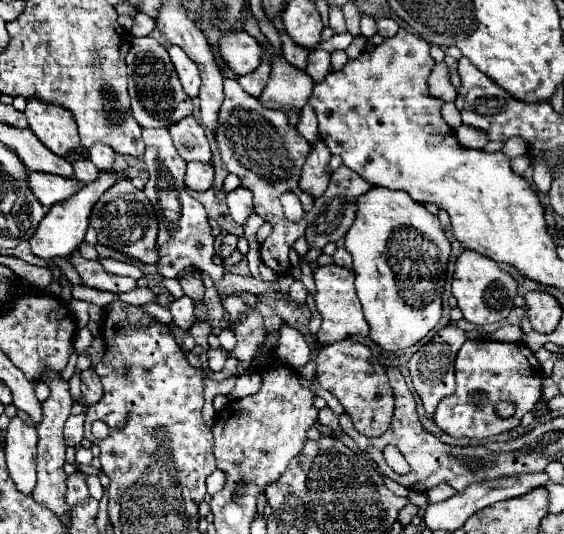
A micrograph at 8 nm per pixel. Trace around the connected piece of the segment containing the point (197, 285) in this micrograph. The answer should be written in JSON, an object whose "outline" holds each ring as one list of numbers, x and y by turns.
{"outline":[[183,269,183,273,179,273,177,281,181,283,185,295,189,295,193,301,203,301,203,293,205,293,205,285,201,279,201,273,197,269]]}

